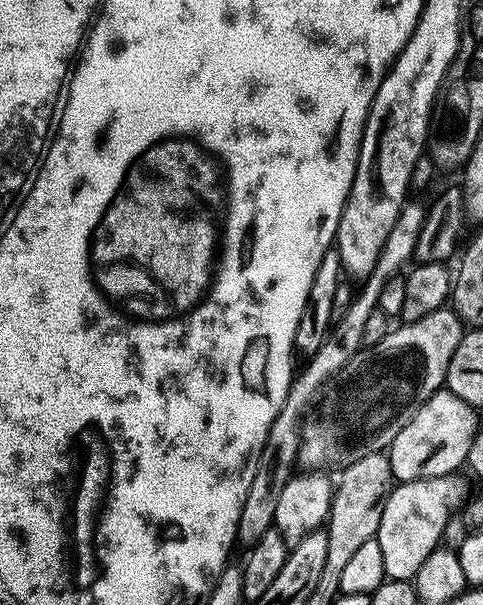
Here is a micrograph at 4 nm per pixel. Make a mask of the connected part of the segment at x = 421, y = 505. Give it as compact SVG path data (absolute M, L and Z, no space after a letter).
M451 474L427 480L407 480L387 495L376 539L380 554L384 554L384 570L389 579L413 581L428 554L443 543L445 526L455 515L454 508L461 509L467 499L466 484L459 476Z

